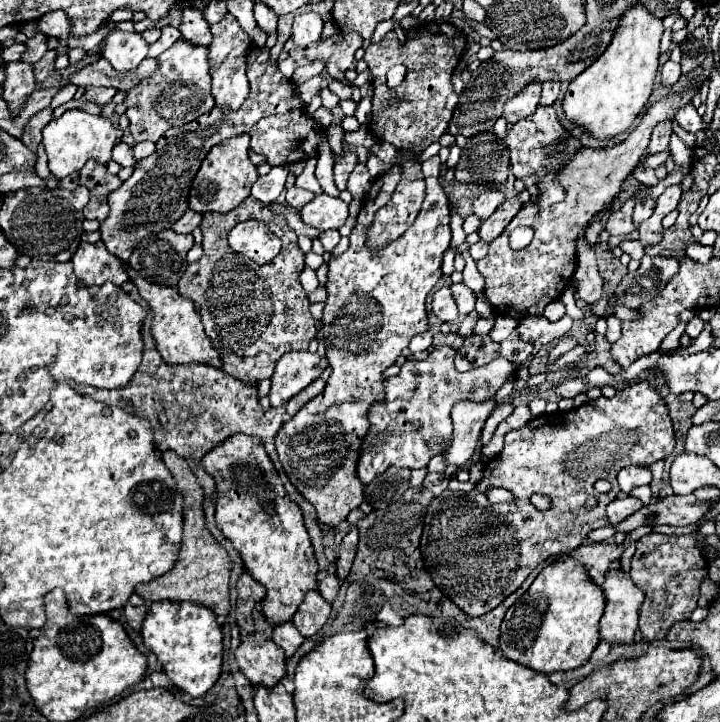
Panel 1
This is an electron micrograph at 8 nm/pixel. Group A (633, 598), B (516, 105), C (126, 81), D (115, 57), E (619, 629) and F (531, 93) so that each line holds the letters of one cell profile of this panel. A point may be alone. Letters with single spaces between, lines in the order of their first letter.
A E
B F
C
D

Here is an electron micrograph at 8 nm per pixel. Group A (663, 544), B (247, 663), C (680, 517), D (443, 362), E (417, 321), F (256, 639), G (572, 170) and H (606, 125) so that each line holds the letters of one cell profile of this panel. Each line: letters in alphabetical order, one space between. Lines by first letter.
A
B F
C
D
E
G
H

